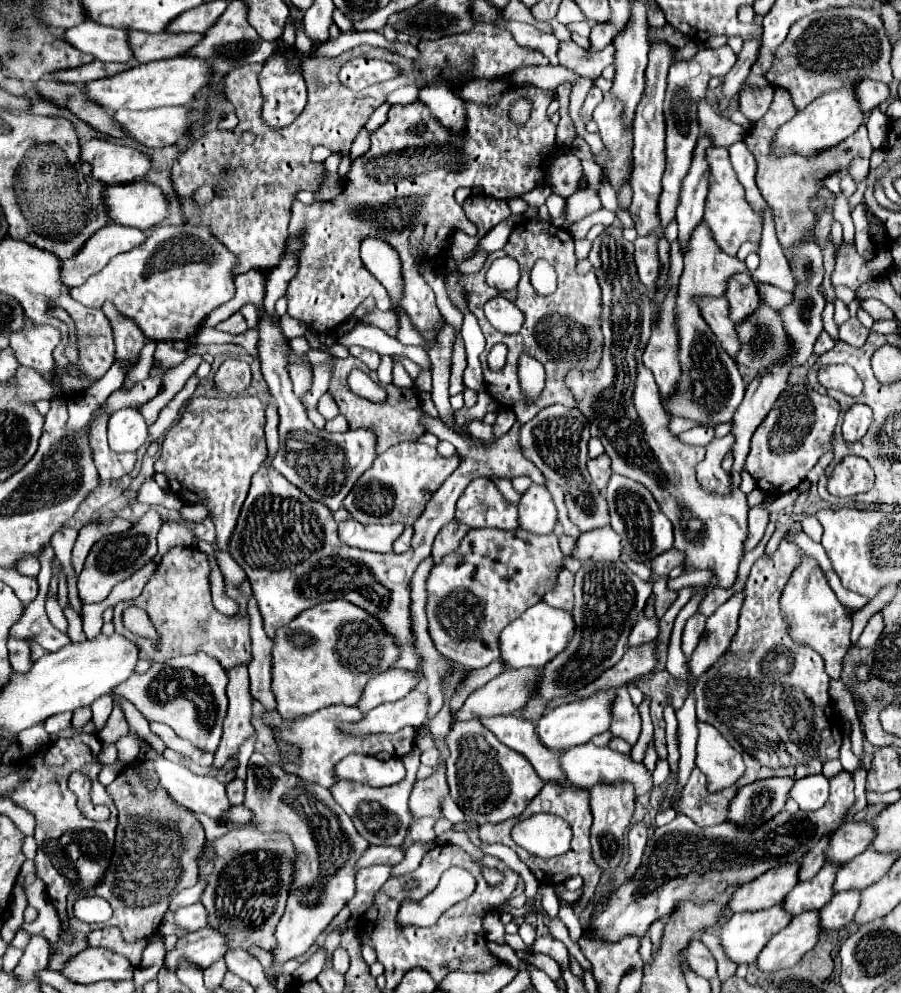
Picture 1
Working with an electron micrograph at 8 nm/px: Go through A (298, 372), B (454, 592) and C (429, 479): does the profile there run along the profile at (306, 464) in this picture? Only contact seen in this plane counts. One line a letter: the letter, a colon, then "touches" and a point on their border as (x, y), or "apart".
A: touches (291, 383)
B: apart
C: touches (357, 480)

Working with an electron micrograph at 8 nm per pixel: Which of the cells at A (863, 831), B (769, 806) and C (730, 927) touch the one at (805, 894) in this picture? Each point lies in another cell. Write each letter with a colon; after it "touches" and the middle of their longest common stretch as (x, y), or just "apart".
A: touches (832, 863)
B: apart
C: touches (787, 910)

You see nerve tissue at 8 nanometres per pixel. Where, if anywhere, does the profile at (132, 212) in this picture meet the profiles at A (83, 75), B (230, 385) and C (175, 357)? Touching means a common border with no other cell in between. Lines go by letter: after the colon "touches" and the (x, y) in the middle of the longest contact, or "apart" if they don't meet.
A: apart
B: apart
C: apart

